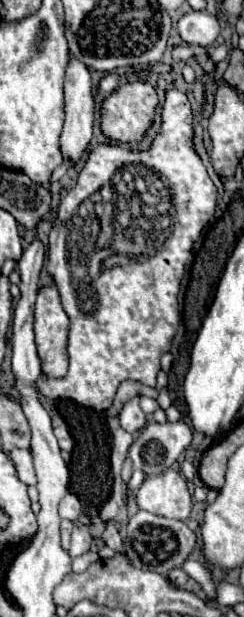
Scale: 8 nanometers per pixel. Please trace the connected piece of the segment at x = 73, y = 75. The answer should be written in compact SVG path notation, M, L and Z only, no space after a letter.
M70 55L64 83L66 101L66 123L62 131L62 155L72 163L78 163L92 139L94 125L94 97L92 97L92 75L90 69Z

